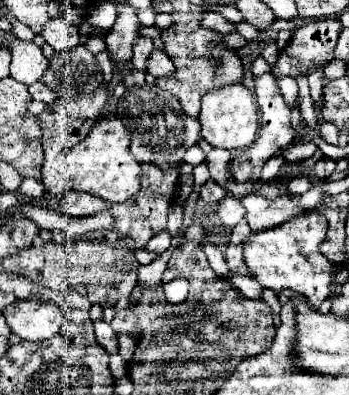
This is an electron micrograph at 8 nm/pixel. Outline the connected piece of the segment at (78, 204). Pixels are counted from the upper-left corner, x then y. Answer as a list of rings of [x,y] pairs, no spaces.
[[[68,191],[66,197],[60,201],[60,211],[68,217],[96,215],[96,213],[102,213],[106,207],[108,207],[106,201],[82,191]]]

